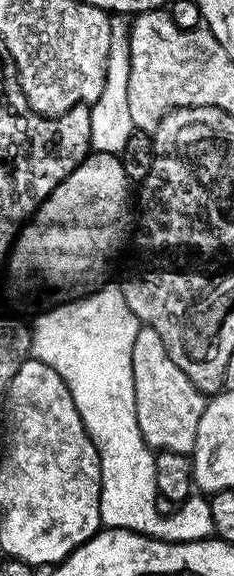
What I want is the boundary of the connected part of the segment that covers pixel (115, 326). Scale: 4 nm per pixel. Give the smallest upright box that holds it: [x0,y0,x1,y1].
[31,284,213,541]

